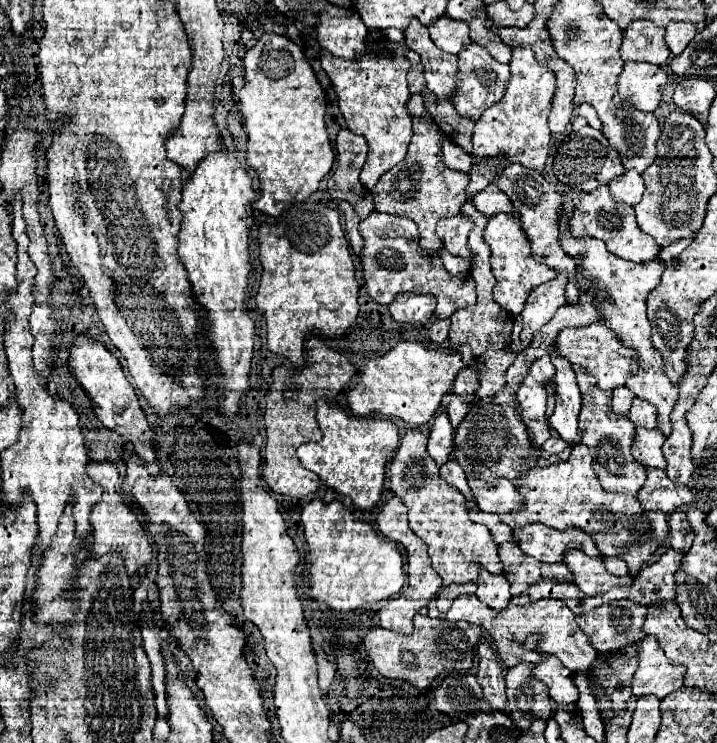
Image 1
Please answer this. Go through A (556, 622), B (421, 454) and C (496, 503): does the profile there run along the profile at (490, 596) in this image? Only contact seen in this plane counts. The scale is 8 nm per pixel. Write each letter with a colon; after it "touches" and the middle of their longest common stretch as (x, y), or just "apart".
A: touches (488, 606)
B: touches (488, 571)
C: apart

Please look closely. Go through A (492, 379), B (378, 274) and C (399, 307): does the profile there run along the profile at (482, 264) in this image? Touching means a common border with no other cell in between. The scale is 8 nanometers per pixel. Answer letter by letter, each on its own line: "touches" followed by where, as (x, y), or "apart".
A: touches (494, 349)
B: touches (476, 295)
C: apart

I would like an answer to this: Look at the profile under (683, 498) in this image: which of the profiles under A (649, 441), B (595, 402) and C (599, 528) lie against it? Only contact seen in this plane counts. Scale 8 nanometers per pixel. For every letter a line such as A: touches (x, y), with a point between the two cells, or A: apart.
A: touches (656, 468)
B: touches (644, 482)
C: touches (648, 510)

